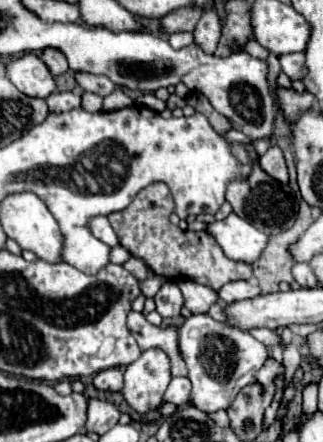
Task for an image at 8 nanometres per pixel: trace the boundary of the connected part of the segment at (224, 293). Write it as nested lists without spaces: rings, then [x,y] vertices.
[[[230,281],[218,289],[218,297],[222,303],[232,303],[238,299],[252,299],[260,293],[262,291],[256,281]]]

